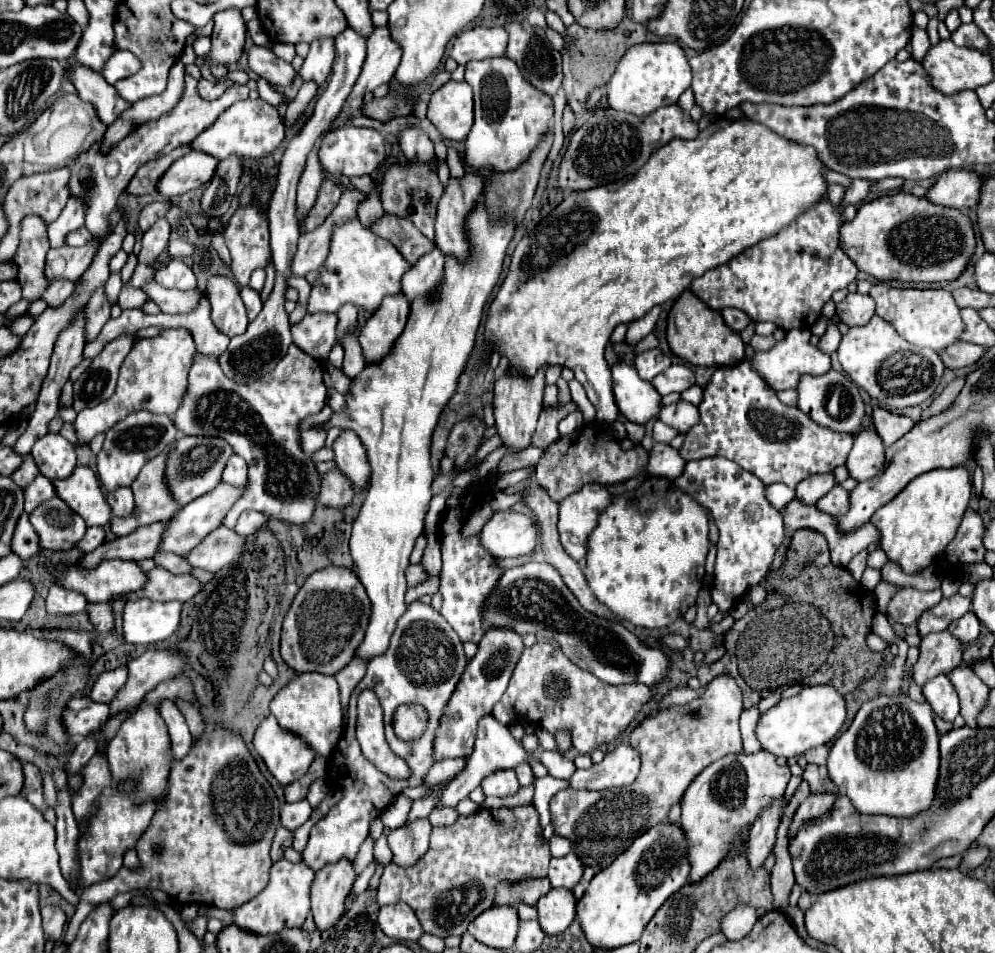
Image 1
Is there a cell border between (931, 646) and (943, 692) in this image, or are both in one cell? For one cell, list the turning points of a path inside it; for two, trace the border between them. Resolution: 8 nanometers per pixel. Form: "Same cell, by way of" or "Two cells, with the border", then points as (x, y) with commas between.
Two cells, with the border (921, 687), (925, 685), (926, 682), (929, 682), (932, 678), (935, 678), (938, 674), (949, 675)

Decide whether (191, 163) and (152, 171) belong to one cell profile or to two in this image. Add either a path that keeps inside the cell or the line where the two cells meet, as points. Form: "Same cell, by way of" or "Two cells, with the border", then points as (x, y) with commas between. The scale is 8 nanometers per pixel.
Two cells, with the border (156, 194), (156, 186), (162, 174), (178, 158), (185, 156), (191, 151)

